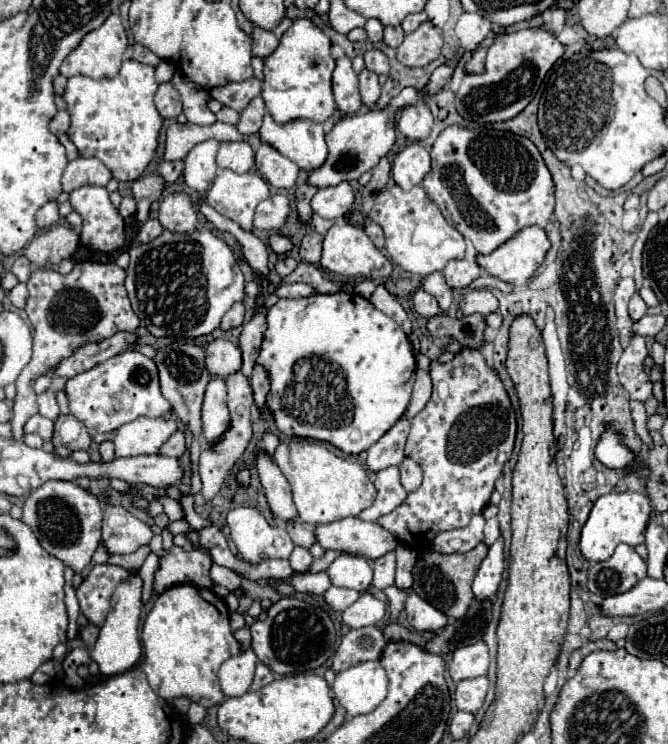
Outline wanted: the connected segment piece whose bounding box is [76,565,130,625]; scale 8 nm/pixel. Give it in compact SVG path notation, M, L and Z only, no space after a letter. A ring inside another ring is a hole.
M96 565L88 579L76 589L76 597L80 601L82 613L88 617L90 623L102 625L108 609L110 609L110 597L114 587L126 579L130 573L116 565Z

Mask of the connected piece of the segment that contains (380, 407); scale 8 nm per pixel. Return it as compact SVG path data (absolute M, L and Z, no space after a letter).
M334 293L334 295L312 295L308 299L280 299L276 305L268 309L268 329L262 341L262 351L258 355L258 363L268 369L270 375L270 393L266 397L268 409L274 415L276 427L288 435L288 437L312 437L318 441L326 441L334 447L338 447L342 453L348 455L358 455L362 451L368 451L406 411L408 401L410 401L410 391L414 385L415 371L417 370L416 359L412 355L412 345L406 337L406 333L382 311L378 311L368 299L356 293Z

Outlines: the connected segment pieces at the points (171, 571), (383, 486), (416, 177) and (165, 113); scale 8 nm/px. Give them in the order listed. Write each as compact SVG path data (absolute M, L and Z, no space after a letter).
M194 529L186 531L186 537L192 543L190 551L174 545L172 549L168 549L166 557L160 559L160 565L158 565L158 571L154 573L154 583L152 583L154 595L160 595L164 589L172 585L192 583L190 579L194 579L196 587L204 587L204 589L212 587L212 581L208 575L208 567L212 567L212 559L208 551L202 551L200 537Z
M388 467L378 471L374 475L374 487L378 491L376 501L370 509L364 509L358 515L362 521L378 521L382 515L388 515L390 511L394 511L408 495L400 483L398 467Z
M408 143L392 163L392 177L404 189L410 191L414 185L422 183L430 171L430 153L420 143Z
M162 83L158 87L156 97L154 97L154 105L164 119L176 119L182 113L180 93L176 91L176 87L172 83Z

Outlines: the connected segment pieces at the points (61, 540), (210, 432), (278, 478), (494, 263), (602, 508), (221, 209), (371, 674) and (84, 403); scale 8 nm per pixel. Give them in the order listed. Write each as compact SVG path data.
M46 481L42 487L30 493L22 507L22 521L34 531L40 545L54 557L62 559L66 567L72 567L76 577L72 587L76 589L82 583L82 569L90 563L94 551L100 545L100 527L102 527L102 507L100 501L74 481Z
M212 377L202 407L202 431L208 443L216 443L218 437L230 427L230 415L226 409L226 383L222 377Z
M260 449L256 453L256 469L258 469L260 483L266 489L266 499L268 499L272 513L276 517L280 517L282 521L294 519L296 507L292 503L290 485L288 485L286 477L282 475L282 471L278 469L276 461L264 449Z
M524 227L490 255L478 255L476 263L492 277L520 287L526 285L548 249L550 241L542 227Z
M608 493L602 495L592 511L590 517L582 529L582 537L580 537L580 551L588 561L606 561L610 559L610 555L614 553L618 543L626 543L626 545L640 545L644 543L644 533L646 533L646 525L650 519L652 507L650 507L650 499L646 493Z
M230 169L218 171L214 183L206 193L206 203L214 207L220 215L236 221L242 229L252 229L254 209L260 201L270 195L268 183L250 171L238 175Z
M364 661L336 675L334 697L348 715L362 715L376 709L388 693L388 677L378 661Z
M124 351L94 369L80 373L66 383L70 413L82 421L92 435L110 433L136 417L162 417L170 411L170 403L162 397L158 385L158 369L152 359L142 353Z

